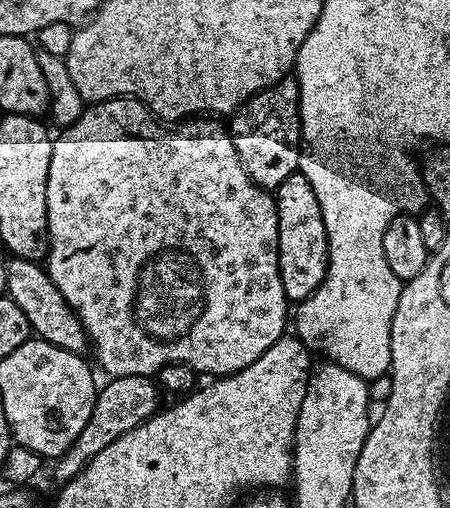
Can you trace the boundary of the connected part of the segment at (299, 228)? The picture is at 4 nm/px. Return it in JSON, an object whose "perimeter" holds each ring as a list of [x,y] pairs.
{"perimeter":[[[301,174],[290,175],[281,181],[281,185],[274,188],[275,208],[279,218],[279,272],[281,285],[285,289],[288,300],[302,301],[312,295],[321,285],[327,272],[327,234],[325,221],[321,217],[321,205],[317,201],[317,193],[313,193],[313,185],[305,181]]]}

